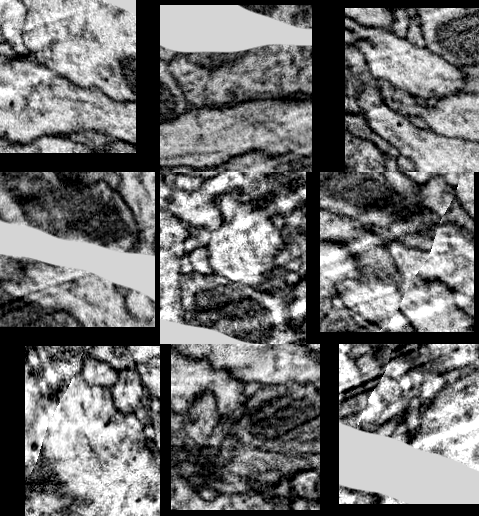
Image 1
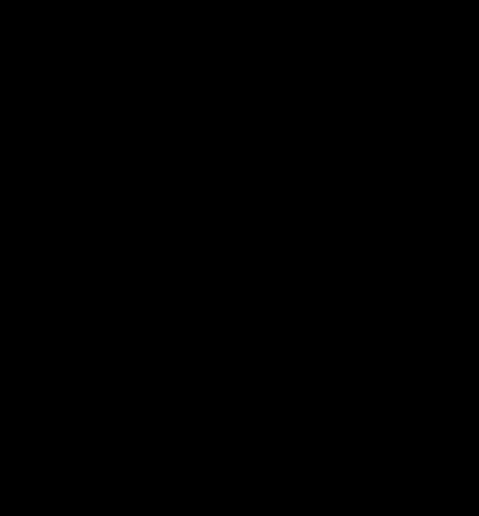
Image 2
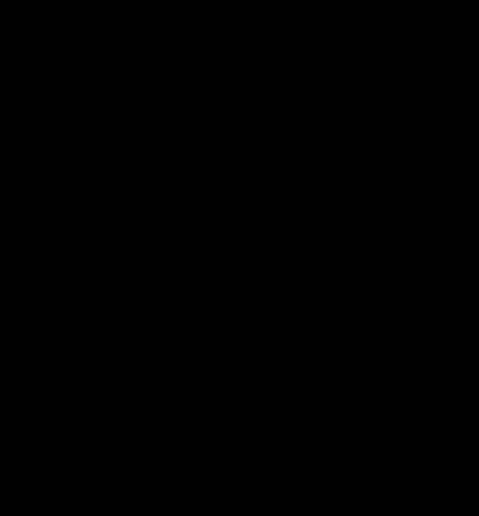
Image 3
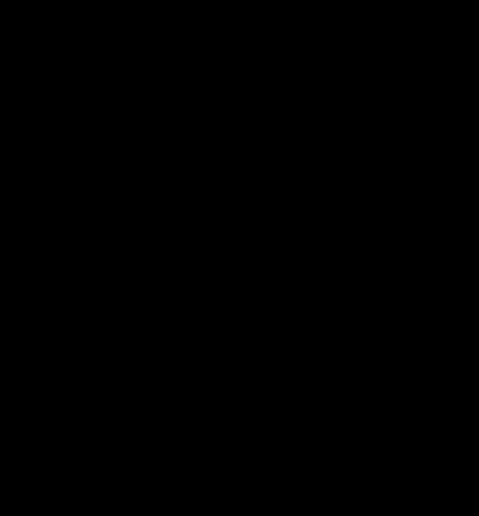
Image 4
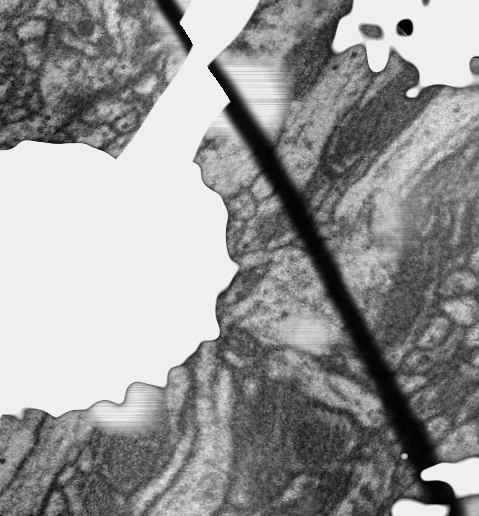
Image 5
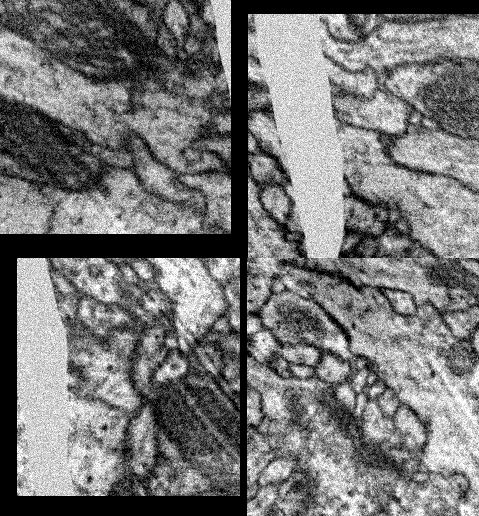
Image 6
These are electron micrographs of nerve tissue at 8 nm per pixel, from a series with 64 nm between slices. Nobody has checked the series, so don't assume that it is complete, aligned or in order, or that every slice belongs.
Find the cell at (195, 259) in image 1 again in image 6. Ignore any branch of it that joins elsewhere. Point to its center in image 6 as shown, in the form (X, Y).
(175, 368)

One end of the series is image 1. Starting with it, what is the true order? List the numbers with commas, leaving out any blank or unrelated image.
1, 6, 5

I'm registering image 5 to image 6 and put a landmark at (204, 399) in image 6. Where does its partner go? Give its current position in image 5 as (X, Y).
(341, 450)

